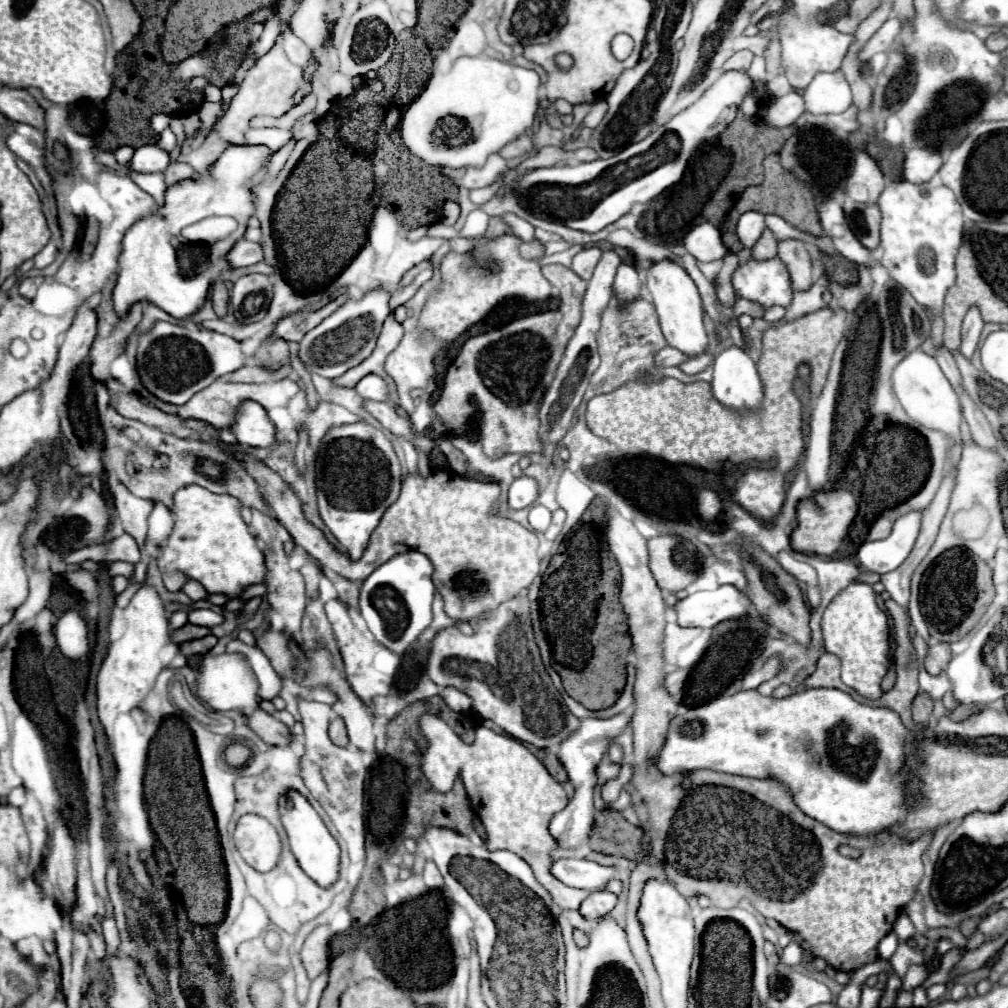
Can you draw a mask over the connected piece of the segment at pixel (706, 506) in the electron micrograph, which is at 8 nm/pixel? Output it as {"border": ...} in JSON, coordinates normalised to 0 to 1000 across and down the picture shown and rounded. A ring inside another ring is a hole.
{"border":[[[692,487],[692,511],[704,519],[716,507],[716,497],[710,487]]]}

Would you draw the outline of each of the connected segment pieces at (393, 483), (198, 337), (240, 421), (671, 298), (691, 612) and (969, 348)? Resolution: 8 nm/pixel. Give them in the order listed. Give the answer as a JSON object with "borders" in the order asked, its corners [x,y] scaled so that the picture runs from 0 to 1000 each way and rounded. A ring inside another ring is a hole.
{"borders":[[[[361,418],[355,420],[345,420],[345,422],[335,422],[327,424],[325,430],[319,434],[317,443],[315,443],[315,453],[313,453],[313,493],[315,493],[315,509],[321,521],[329,527],[329,531],[335,535],[339,543],[343,543],[343,551],[353,557],[359,553],[367,529],[375,523],[381,507],[395,495],[397,491],[397,457],[389,445],[389,439],[381,434],[381,430]]],[[[163,318],[143,330],[137,340],[137,370],[143,384],[147,384],[147,388],[157,396],[171,402],[183,402],[192,390],[206,384],[212,376],[242,364],[244,358],[246,354],[242,352],[240,342],[226,332]]],[[[240,398],[234,406],[232,420],[228,424],[236,439],[246,443],[266,443],[272,439],[272,422],[264,408],[254,398]]],[[[667,257],[653,259],[647,265],[643,265],[641,283],[643,283],[643,289],[647,291],[655,324],[663,342],[679,348],[685,354],[698,350],[702,344],[702,334],[700,334],[698,320],[696,320],[696,297],[694,297],[692,285],[688,283],[681,267]]],[[[716,580],[708,586],[690,586],[675,594],[669,606],[677,622],[708,622],[716,616],[740,612],[744,602],[728,580]]],[[[964,305],[958,314],[956,314],[956,322],[954,322],[954,342],[952,342],[952,350],[962,356],[964,350],[968,348],[970,344],[970,338],[972,338],[972,328],[974,328],[976,320],[970,313],[970,307]]]]}

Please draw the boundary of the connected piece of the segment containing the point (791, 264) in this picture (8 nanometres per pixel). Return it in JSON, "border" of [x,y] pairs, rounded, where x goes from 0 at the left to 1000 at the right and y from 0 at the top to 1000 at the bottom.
{"border":[[[774,239],[772,257],[780,263],[788,289],[802,289],[806,279],[806,257],[796,239]]]}

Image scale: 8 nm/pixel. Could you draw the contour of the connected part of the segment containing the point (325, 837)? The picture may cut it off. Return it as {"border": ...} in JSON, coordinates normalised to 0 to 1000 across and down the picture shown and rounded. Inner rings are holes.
{"border":[[[286,783],[276,795],[276,807],[286,828],[288,844],[292,846],[300,864],[310,870],[317,880],[327,880],[335,872],[335,858],[337,858],[337,840],[333,832],[323,822],[321,814],[313,807],[313,803],[300,791],[294,783]]]}

